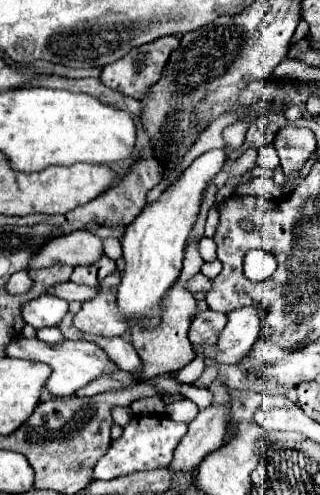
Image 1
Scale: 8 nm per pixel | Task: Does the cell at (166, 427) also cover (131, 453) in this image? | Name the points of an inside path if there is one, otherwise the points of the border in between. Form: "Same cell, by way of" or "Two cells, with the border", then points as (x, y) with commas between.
Same cell, by way of (144, 442)

